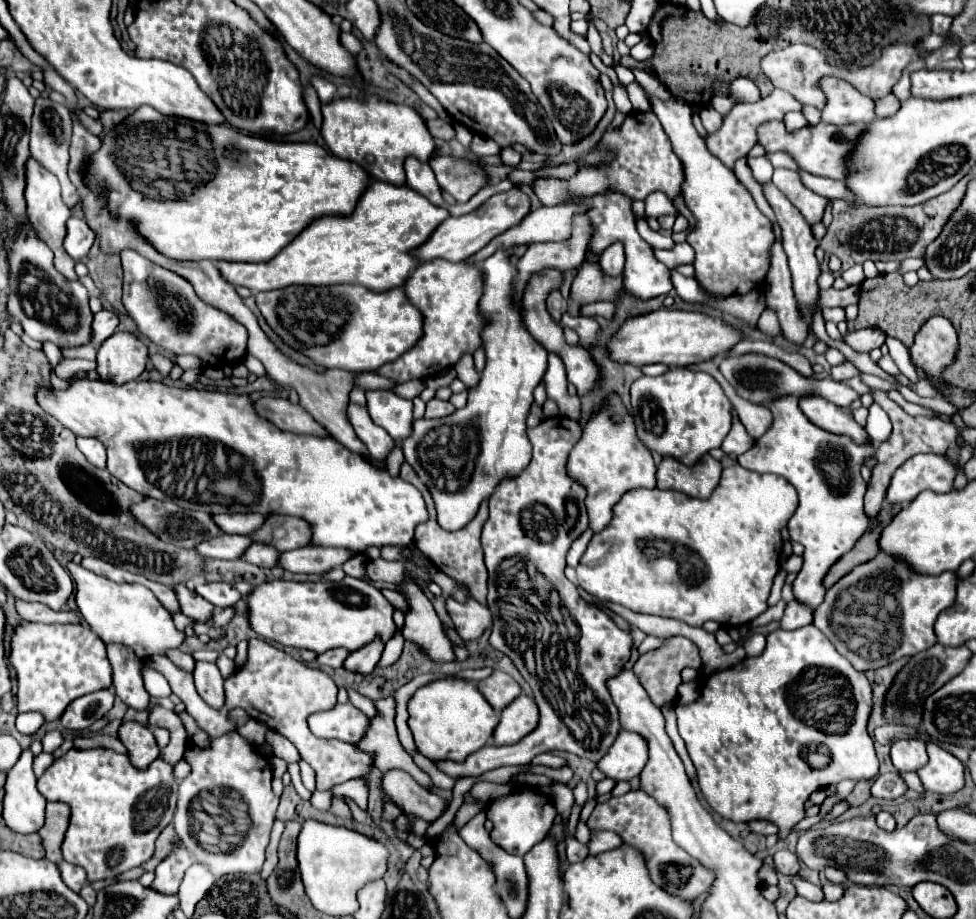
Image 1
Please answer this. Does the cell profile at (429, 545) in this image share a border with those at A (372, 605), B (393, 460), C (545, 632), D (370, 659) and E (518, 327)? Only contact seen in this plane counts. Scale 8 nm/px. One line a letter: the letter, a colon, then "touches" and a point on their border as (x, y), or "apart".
A: apart
B: touches (400, 468)
C: touches (481, 534)
D: apart
E: touches (434, 503)

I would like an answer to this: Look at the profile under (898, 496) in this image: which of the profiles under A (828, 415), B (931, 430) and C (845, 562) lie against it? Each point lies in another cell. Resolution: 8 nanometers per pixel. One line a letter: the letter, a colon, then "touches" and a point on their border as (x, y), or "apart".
A: apart
B: touches (904, 463)
C: touches (893, 504)

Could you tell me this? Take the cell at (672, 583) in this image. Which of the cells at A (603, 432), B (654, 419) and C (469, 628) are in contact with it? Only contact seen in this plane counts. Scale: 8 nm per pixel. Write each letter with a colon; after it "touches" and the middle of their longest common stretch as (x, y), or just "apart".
A: touches (619, 500)
B: apart
C: apart

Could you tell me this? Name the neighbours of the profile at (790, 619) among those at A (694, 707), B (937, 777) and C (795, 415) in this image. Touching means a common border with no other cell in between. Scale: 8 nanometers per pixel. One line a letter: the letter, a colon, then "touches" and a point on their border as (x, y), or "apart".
A: touches (795, 629)
B: apart
C: touches (803, 603)

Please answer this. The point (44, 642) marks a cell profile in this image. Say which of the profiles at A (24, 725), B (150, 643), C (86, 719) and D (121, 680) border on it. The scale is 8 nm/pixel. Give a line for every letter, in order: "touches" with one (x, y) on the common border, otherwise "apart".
A: touches (35, 711)
B: touches (94, 632)
C: touches (82, 695)
D: touches (110, 665)

